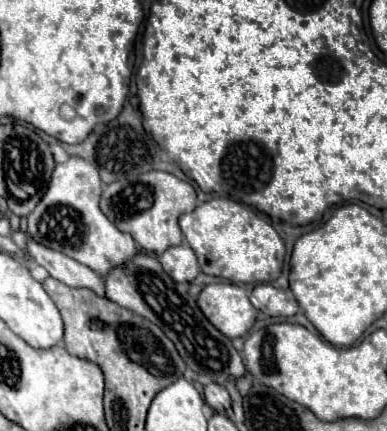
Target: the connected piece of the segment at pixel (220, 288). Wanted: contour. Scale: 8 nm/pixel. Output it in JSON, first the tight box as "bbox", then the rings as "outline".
{"bbox":[197,282,257,338],"outline":[[[231,282],[207,284],[197,304],[207,320],[229,338],[245,336],[257,318],[257,310],[249,302],[247,290]]]}

